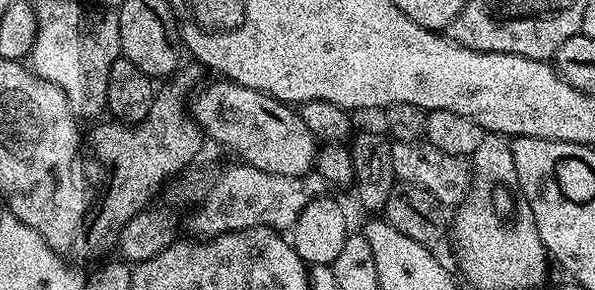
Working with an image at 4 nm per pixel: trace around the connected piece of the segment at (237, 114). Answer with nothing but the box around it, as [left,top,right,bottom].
[191,79,319,177]

